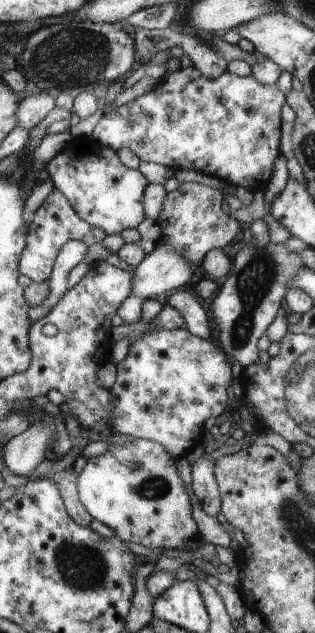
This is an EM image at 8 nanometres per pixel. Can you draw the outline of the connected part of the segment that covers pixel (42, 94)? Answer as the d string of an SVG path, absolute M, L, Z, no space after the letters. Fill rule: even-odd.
M32 90L27 97L19 100L18 126L32 130L55 106L54 93L47 90Z

